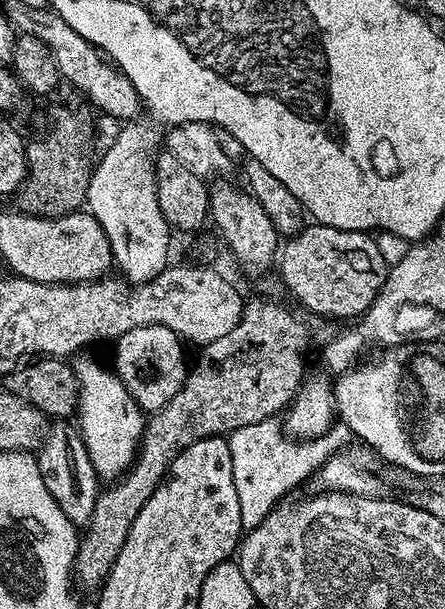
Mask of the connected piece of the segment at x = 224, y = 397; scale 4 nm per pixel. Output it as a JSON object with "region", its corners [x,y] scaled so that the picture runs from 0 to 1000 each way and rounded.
{"region":[[[555,491],[546,498],[539,529],[503,555],[485,555],[485,562],[447,576],[454,580],[438,598],[434,593],[396,654],[330,688],[310,750],[292,770],[222,806],[216,837],[207,837],[202,859],[182,875],[166,918],[164,951],[178,967],[227,967],[279,897],[279,883],[288,883],[297,857],[306,857],[306,844],[364,796],[382,762],[407,742],[470,716],[508,716],[539,700],[622,685],[622,677],[631,678],[658,658],[690,616],[679,593],[685,571],[688,532],[656,507],[616,493]]]}

